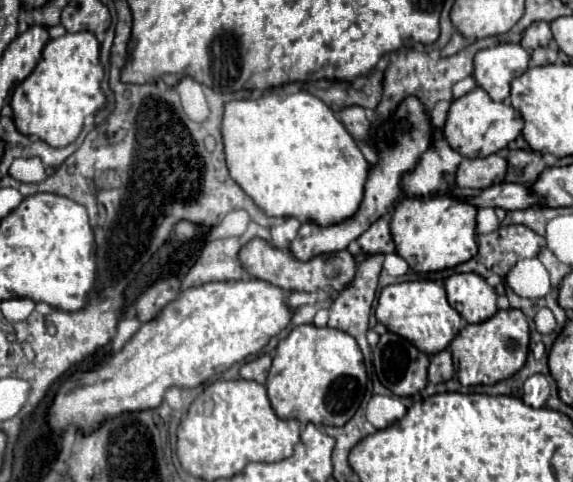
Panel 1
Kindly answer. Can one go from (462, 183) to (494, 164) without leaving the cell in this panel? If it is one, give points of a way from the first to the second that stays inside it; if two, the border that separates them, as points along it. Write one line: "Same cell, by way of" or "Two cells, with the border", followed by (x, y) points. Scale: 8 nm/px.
Same cell, by way of (480, 171)

